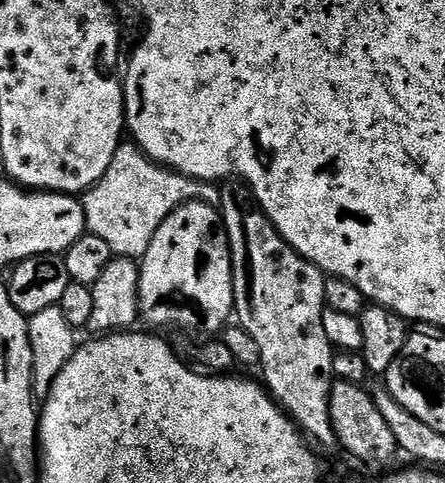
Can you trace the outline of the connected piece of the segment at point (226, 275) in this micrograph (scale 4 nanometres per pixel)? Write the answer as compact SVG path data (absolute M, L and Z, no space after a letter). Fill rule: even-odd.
M187 203L174 209L174 213L158 225L142 256L141 308L160 307L168 303L164 311L172 315L176 307L185 307L194 326L204 326L212 331L208 333L216 333L233 318L235 301L232 292L232 250L223 214L210 203Z

